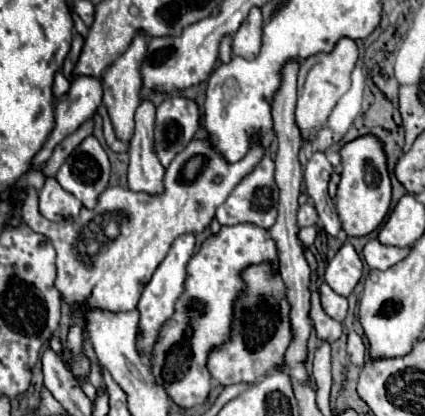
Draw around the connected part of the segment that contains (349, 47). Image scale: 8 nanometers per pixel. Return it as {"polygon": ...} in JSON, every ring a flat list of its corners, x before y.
{"polygon":[[339,39,337,47,329,51,329,55,311,55,309,59,301,61,299,81,297,81,297,127,301,129,303,139,311,139,311,135,327,123,329,113,333,111,335,103,341,99,343,93,349,91,351,85,351,71,357,61,357,43,353,39]]}

